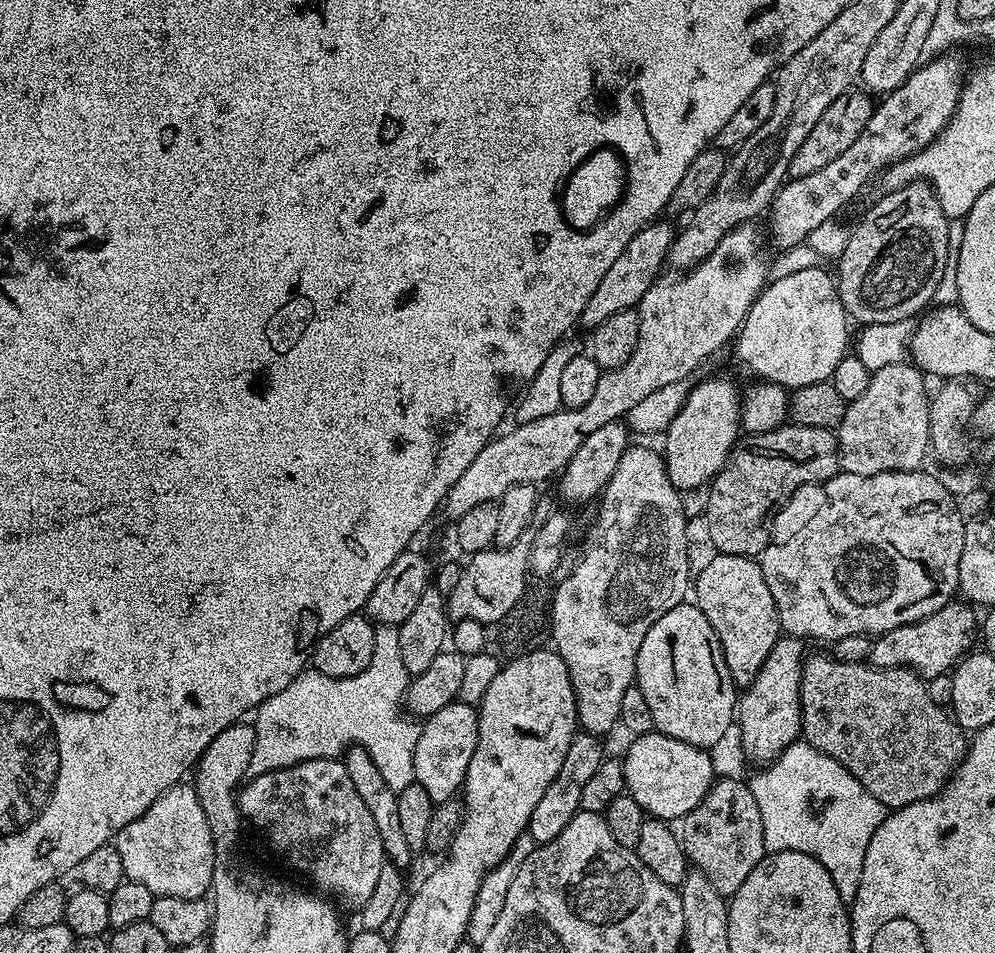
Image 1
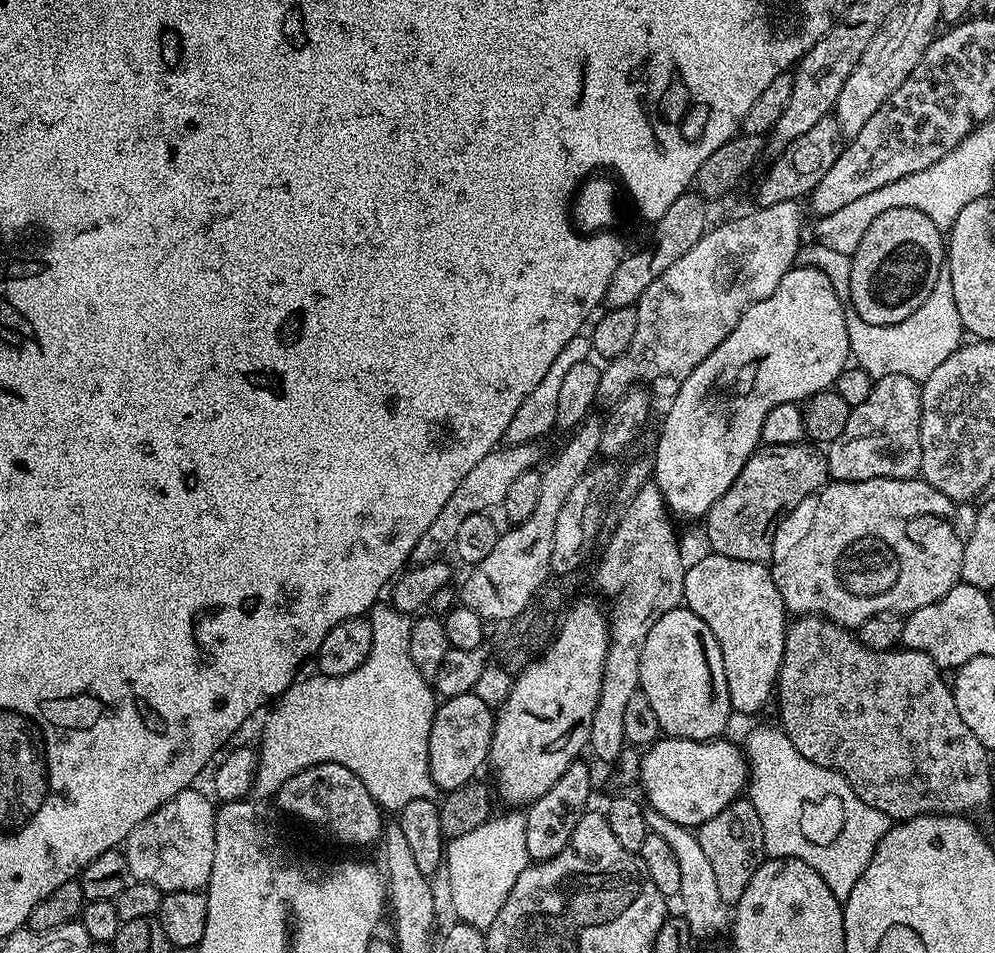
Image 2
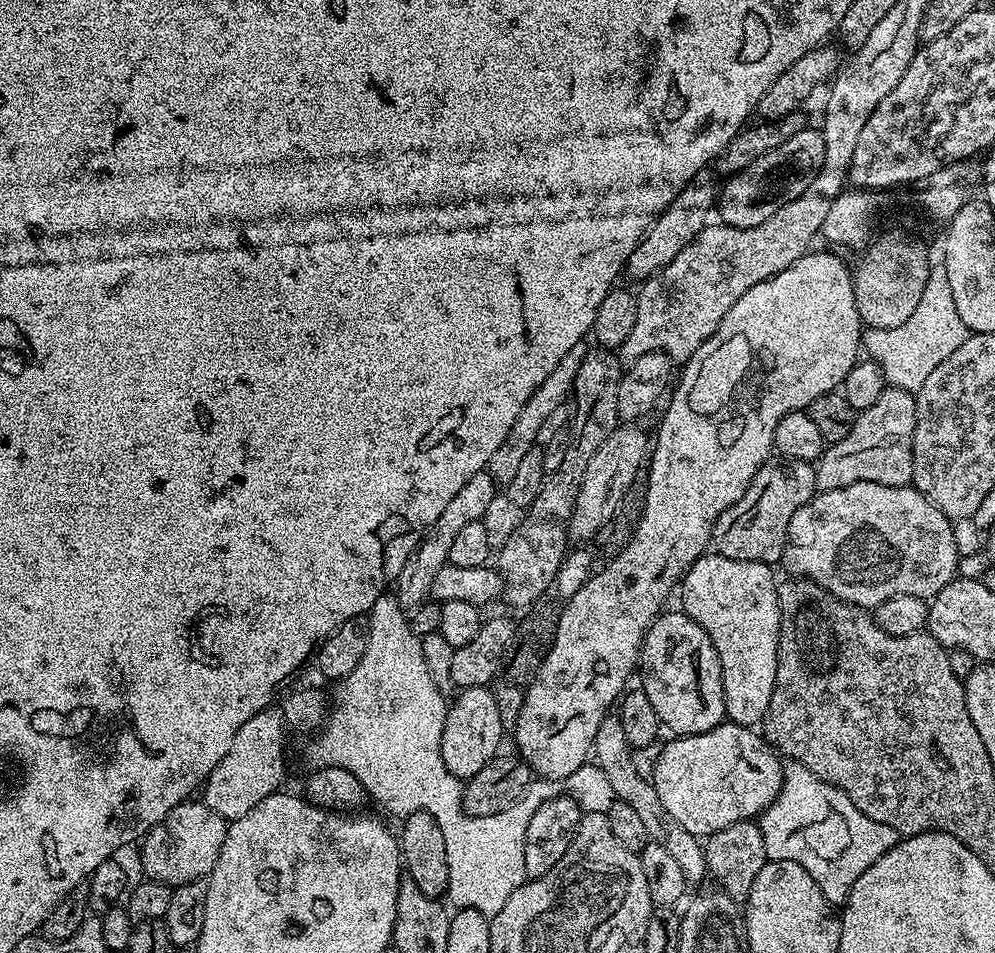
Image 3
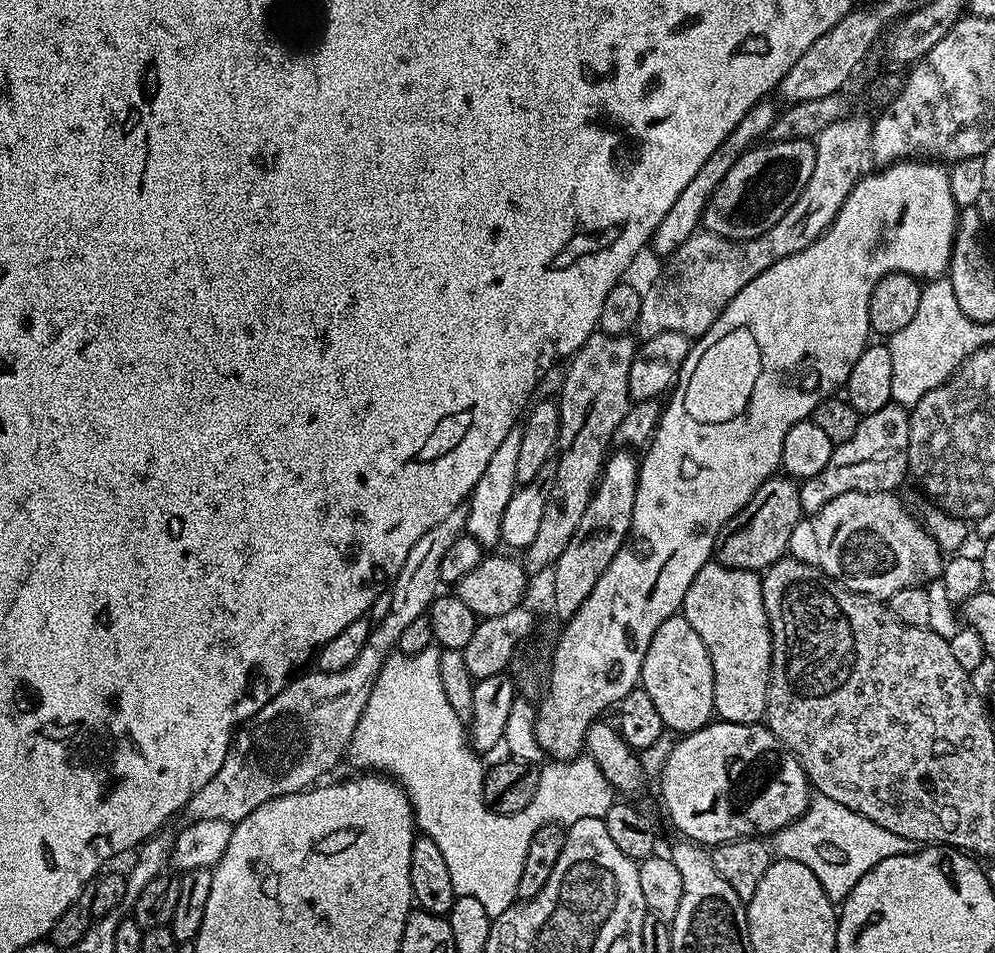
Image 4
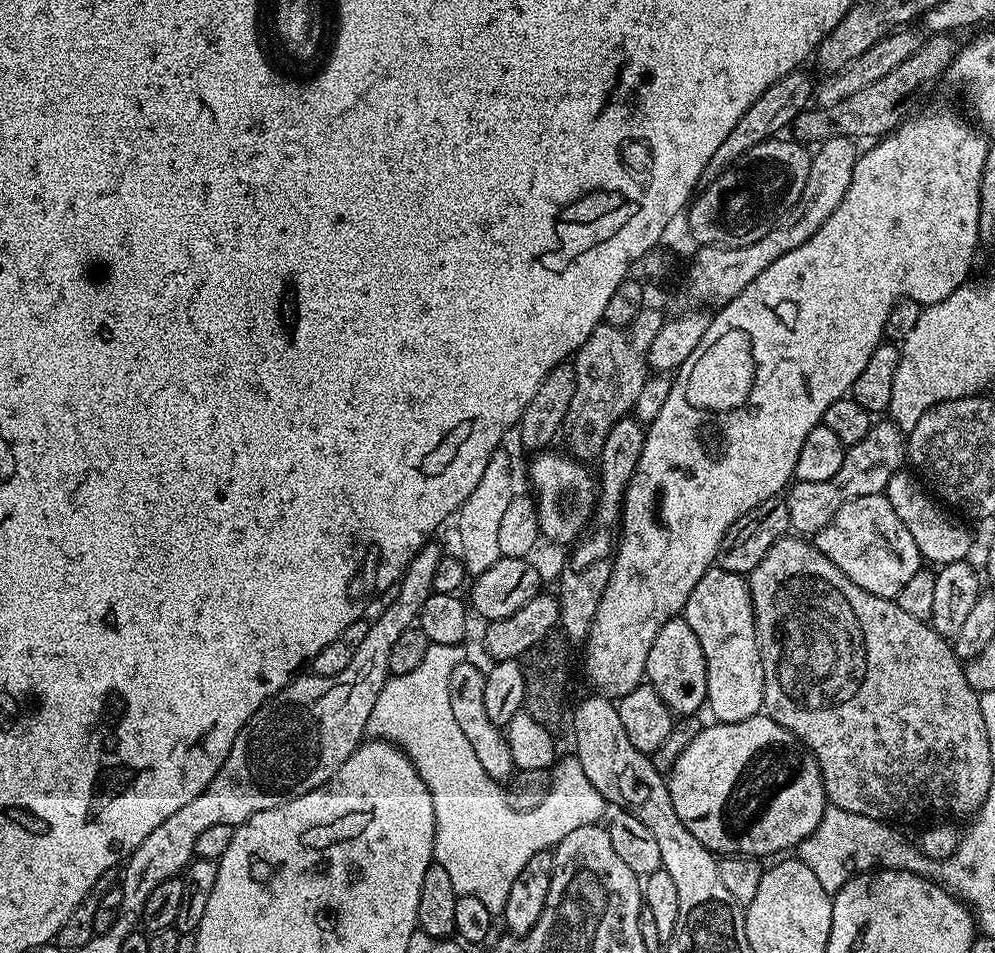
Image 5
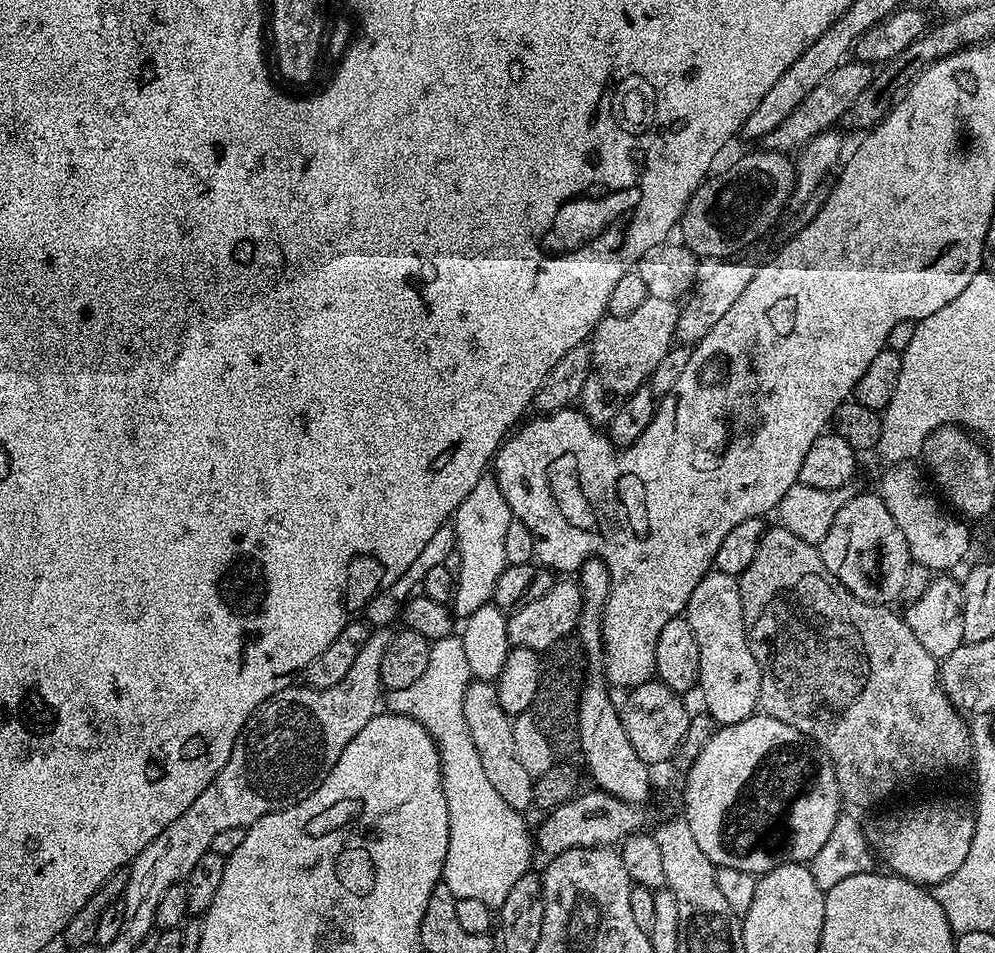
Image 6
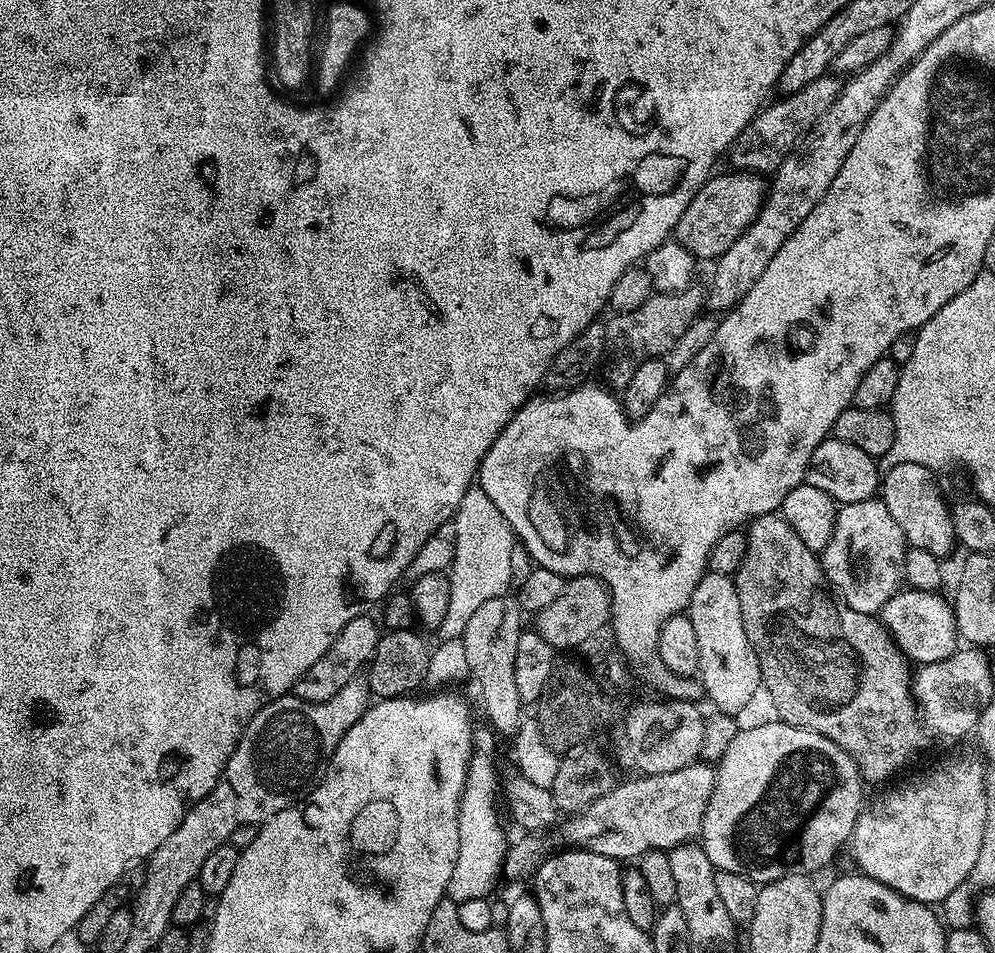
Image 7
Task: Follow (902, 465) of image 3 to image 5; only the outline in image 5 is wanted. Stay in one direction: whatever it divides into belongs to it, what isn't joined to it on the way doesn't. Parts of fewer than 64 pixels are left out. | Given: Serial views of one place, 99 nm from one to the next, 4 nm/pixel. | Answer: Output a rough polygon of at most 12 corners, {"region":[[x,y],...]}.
{"region":[[891,419],[851,445],[834,478],[787,489],[793,533],[815,537],[847,500],[878,496],[906,460]]}

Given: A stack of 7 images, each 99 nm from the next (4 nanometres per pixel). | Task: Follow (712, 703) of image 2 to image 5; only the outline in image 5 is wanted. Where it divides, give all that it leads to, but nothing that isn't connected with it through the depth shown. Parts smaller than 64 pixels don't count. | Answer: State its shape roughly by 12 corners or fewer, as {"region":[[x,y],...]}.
{"region":[[684,619],[652,640],[647,683],[677,717],[705,707],[706,658]]}

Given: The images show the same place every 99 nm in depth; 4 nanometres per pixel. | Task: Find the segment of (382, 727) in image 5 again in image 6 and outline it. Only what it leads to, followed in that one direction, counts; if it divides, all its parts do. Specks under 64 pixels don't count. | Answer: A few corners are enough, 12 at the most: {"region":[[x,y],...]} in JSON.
{"region":[[461,637],[388,692],[440,750],[442,882],[498,910],[534,836],[486,778],[462,714]]}

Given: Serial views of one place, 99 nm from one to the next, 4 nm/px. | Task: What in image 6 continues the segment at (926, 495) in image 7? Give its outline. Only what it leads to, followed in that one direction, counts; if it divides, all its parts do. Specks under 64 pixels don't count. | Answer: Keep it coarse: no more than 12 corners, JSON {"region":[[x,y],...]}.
{"region":[[911,460],[887,465],[880,495],[909,557],[950,572],[970,526]]}

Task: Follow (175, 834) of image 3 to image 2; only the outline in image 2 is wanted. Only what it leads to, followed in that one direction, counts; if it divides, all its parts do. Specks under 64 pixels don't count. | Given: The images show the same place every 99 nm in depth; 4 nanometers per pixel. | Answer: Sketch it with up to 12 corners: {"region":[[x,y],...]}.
{"region":[[174,794],[122,845],[133,881],[207,889],[213,801]]}

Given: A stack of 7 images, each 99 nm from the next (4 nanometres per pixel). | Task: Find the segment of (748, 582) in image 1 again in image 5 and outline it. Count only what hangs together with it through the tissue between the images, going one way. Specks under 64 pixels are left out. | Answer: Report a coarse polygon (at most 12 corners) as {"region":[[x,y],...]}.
{"region":[[709,568],[682,619],[706,658],[706,708],[761,715],[764,671],[747,579]]}

